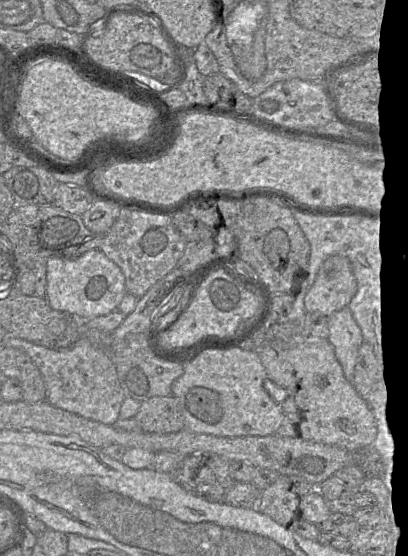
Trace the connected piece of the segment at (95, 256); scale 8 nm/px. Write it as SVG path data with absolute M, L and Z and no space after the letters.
M91 249L75 259L51 256L46 262L46 301L59 312L68 313L80 321L108 315L118 309L127 294L125 277L117 264L110 260L100 249Z

